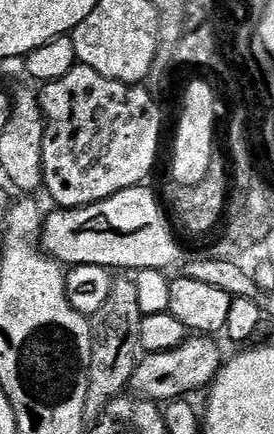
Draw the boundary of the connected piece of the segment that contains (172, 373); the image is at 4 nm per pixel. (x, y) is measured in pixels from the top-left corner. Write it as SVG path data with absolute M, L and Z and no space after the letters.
M189 335L182 345L171 351L145 353L138 360L133 377L129 381L129 389L136 396L154 403L185 399L190 396L188 393L193 393L196 389L208 390L223 364L221 349L213 341L216 340L209 335Z

